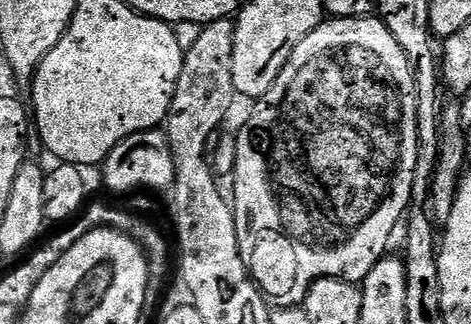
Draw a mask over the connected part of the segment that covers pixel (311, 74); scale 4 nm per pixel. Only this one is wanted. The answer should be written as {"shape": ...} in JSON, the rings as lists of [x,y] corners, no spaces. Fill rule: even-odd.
{"shape":[[[365,16],[364,18],[344,18],[336,20],[327,19],[316,30],[312,30],[312,34],[308,34],[308,38],[304,38],[304,42],[300,42],[300,46],[296,46],[296,50],[292,50],[292,58],[288,58],[288,62],[284,66],[284,70],[280,70],[280,74],[276,78],[276,82],[268,90],[266,96],[261,97],[257,101],[258,104],[254,108],[254,113],[246,120],[246,125],[238,132],[238,145],[234,148],[234,196],[232,195],[232,207],[234,210],[234,221],[236,222],[236,238],[240,246],[240,258],[244,262],[244,266],[250,272],[250,279],[258,286],[259,292],[274,308],[296,308],[306,303],[306,292],[312,287],[317,280],[346,280],[350,284],[358,284],[372,270],[372,266],[376,266],[376,262],[380,262],[383,256],[387,255],[390,239],[394,236],[394,227],[398,223],[403,223],[404,217],[407,215],[410,207],[410,195],[412,194],[412,182],[416,174],[416,158],[418,157],[418,127],[416,126],[416,106],[418,99],[416,98],[416,86],[414,85],[414,75],[410,69],[408,58],[404,54],[404,50],[400,50],[400,42],[396,42],[396,38],[392,38],[392,34],[388,30],[388,26],[381,18],[374,16]]]}

